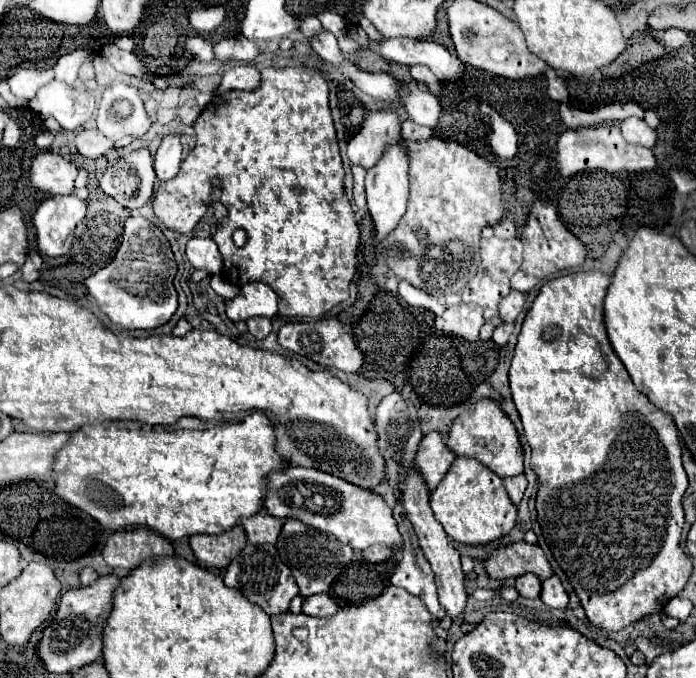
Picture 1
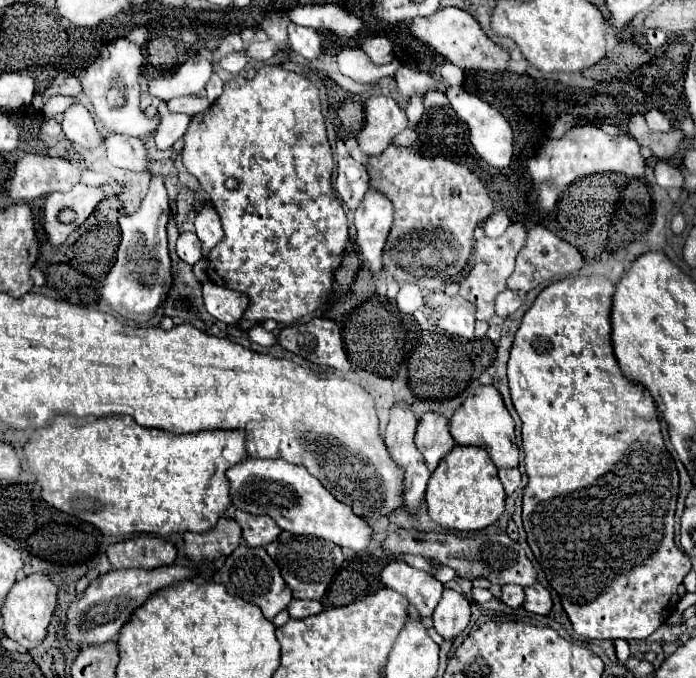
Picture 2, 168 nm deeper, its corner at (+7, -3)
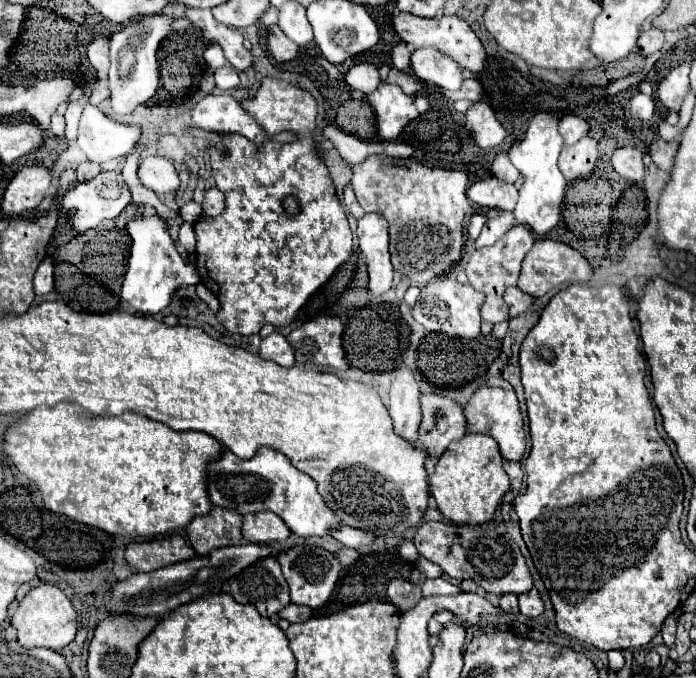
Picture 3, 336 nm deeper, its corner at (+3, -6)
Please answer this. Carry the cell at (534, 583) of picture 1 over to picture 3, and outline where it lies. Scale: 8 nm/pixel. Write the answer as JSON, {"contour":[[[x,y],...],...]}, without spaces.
{"contour":[[[504,594],[504,596],[500,598],[500,608],[502,608],[504,612],[510,612],[510,614],[518,616],[518,596],[516,596],[516,594]]]}

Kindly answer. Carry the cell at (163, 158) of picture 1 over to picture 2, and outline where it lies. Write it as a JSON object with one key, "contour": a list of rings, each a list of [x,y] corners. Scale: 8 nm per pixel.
{"contour":[[[154,175],[150,181],[150,191],[144,197],[140,209],[132,215],[122,215],[118,219],[122,239],[116,251],[116,263],[106,275],[102,287],[102,299],[106,299],[112,311],[124,319],[152,315],[166,299],[166,293],[172,287],[172,265],[166,243],[168,219],[170,201],[164,189],[164,179],[160,175]]]}

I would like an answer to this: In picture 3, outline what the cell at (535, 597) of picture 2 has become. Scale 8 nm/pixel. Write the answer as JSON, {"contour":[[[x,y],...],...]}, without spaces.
{"contour":[[[536,588],[520,594],[520,614],[528,616],[528,618],[538,618],[540,614],[544,614],[544,602]]]}

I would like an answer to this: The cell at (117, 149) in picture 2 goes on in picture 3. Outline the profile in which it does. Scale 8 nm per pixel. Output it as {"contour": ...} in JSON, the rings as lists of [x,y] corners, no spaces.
{"contour":[[[146,156],[138,166],[138,180],[156,194],[176,192],[180,186],[176,168],[162,156]]]}

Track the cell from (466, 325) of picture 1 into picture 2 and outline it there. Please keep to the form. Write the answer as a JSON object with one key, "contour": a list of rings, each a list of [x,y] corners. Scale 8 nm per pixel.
{"contour":[[[432,291],[424,297],[426,323],[436,323],[436,329],[442,329],[450,335],[458,335],[464,339],[474,339],[474,307],[460,295],[446,295],[444,291]]]}

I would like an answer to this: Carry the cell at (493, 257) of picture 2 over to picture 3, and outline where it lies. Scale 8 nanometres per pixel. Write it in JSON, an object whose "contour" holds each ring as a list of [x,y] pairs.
{"contour":[[[518,224],[518,226],[510,228],[496,244],[486,246],[486,248],[476,248],[470,254],[470,258],[466,260],[464,270],[468,274],[470,286],[486,296],[486,302],[482,306],[482,320],[492,322],[492,324],[508,320],[508,306],[504,306],[502,294],[506,292],[506,288],[516,286],[518,274],[520,274],[520,264],[522,264],[526,252],[534,246],[534,242],[536,242],[536,238],[534,238],[532,230],[528,226]]]}

